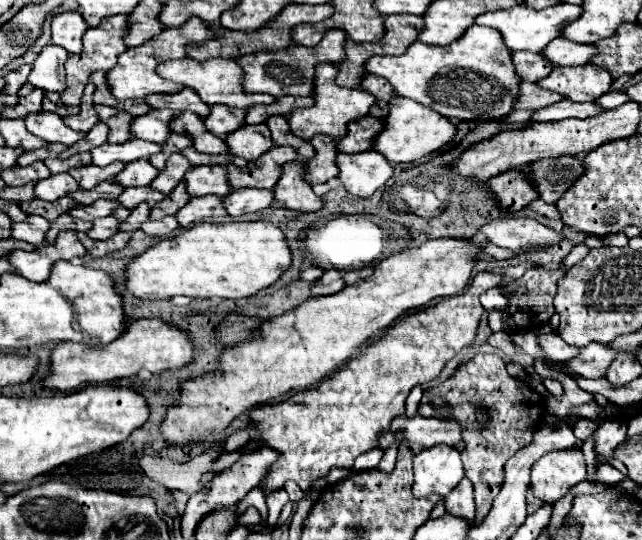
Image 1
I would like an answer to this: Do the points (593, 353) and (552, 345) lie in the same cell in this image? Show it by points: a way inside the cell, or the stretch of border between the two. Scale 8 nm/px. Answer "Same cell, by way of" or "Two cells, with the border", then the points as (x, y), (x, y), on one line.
Two cells, with the border (546, 358), (553, 361), (571, 360), (572, 358), (579, 356), (579, 347)

